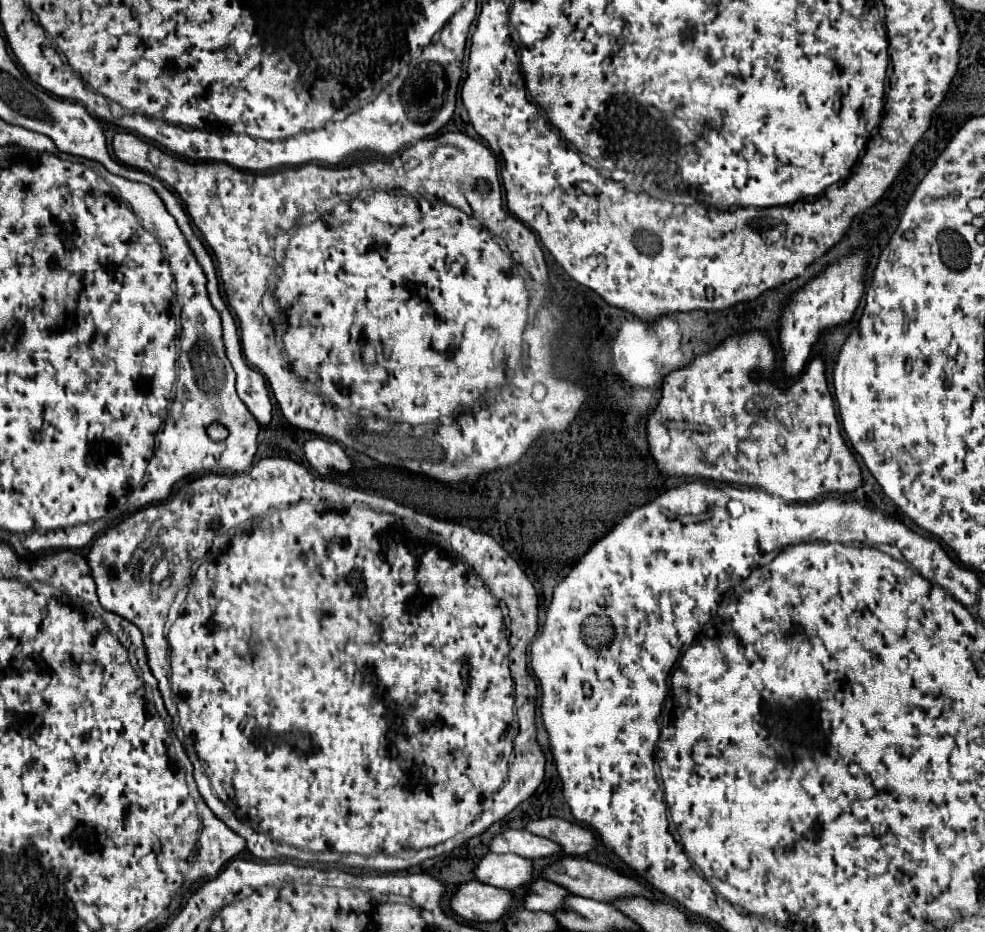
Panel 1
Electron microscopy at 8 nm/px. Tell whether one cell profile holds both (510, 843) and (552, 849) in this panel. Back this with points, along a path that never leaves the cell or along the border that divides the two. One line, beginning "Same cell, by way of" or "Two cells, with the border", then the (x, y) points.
Same cell, by way of (522, 843)

